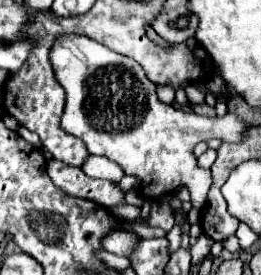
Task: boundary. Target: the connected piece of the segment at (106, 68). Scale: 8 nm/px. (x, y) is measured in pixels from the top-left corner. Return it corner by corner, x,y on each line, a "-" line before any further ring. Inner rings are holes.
64,34
60,36
50,52
50,60
54,66
56,80
66,90
66,108
62,116
62,128
76,138
80,138
90,154
100,154
124,168
126,174
138,176
142,180
142,194
150,200
158,200
166,194
172,194
176,186
186,186
190,190
193,208
203,208
206,204
208,190
212,184
211,171
198,166
194,156
194,146
208,138
220,140
242,140
244,124
234,116
226,114
222,118
204,118
190,110
180,110
168,104
162,104
156,96
156,86
146,78
144,70
128,56
116,54
110,48
78,34

